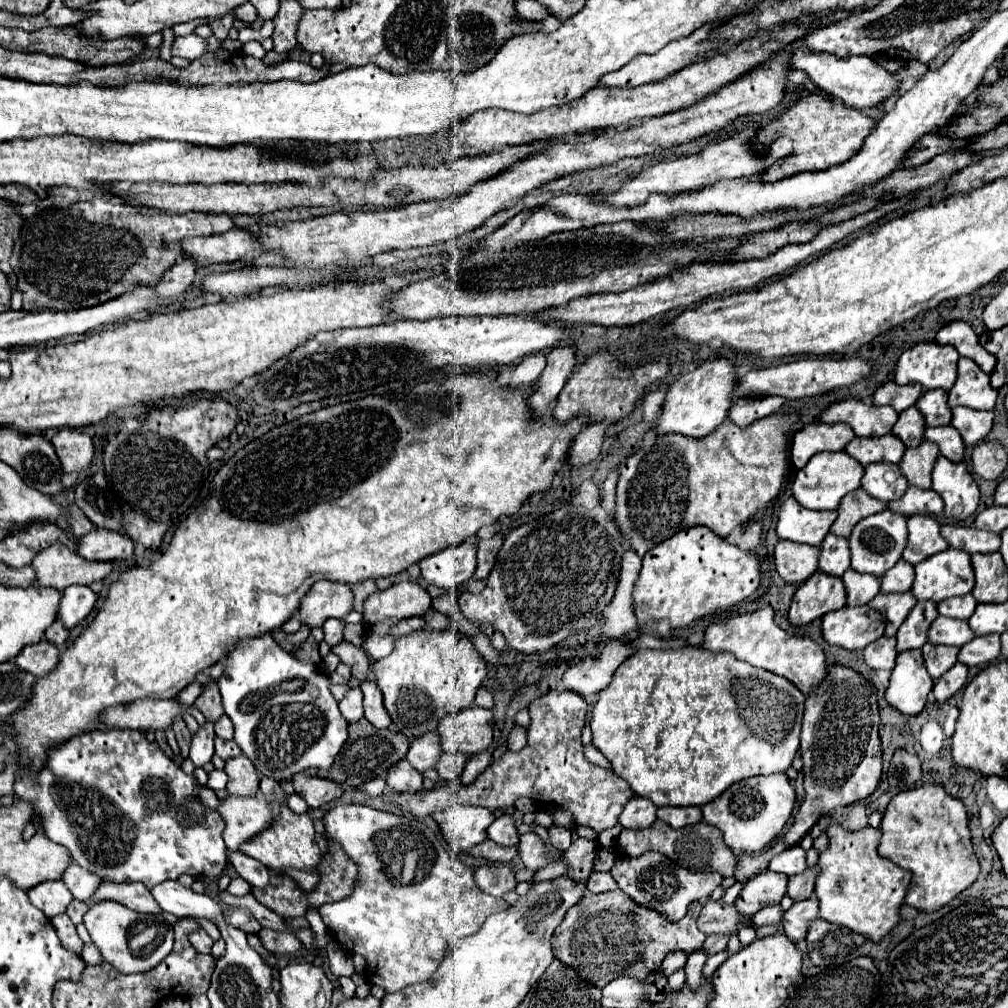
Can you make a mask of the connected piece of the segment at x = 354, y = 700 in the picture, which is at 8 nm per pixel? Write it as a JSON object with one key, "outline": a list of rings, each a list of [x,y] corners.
{"outline":[[[353,687],[343,701],[339,701],[339,709],[341,709],[341,715],[349,721],[349,723],[355,723],[363,717],[363,693],[359,687]]]}

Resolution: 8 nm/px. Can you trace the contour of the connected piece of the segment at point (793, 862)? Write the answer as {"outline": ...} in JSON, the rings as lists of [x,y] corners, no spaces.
{"outline":[[[793,845],[791,849],[775,855],[769,863],[769,869],[771,871],[777,871],[777,873],[785,873],[785,875],[797,875],[797,873],[803,873],[807,869],[807,861],[805,861],[805,849],[799,847],[799,845]]]}

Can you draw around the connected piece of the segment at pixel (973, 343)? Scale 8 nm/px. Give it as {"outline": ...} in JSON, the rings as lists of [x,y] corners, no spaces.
{"outline":[[[951,321],[947,323],[943,329],[939,329],[935,343],[939,345],[953,345],[961,357],[973,359],[985,373],[991,373],[995,367],[995,357],[991,357],[981,345],[979,339],[975,335],[975,331],[971,329],[971,325],[967,325],[965,321]]]}

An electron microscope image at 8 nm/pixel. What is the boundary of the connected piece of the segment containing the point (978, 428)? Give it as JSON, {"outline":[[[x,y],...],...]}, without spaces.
{"outline":[[[967,407],[953,409],[953,419],[951,425],[961,433],[965,445],[975,445],[979,443],[993,425],[993,411],[975,411]]]}

